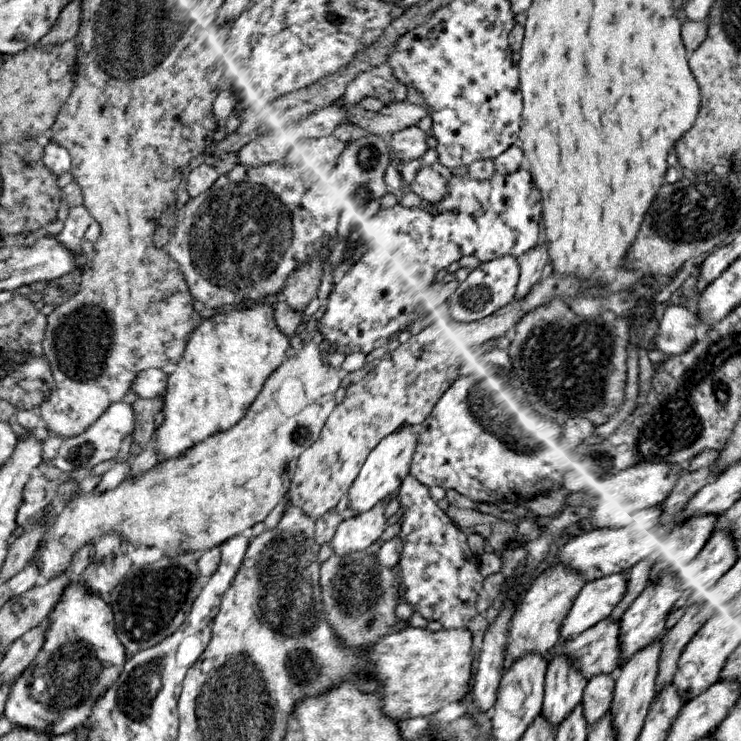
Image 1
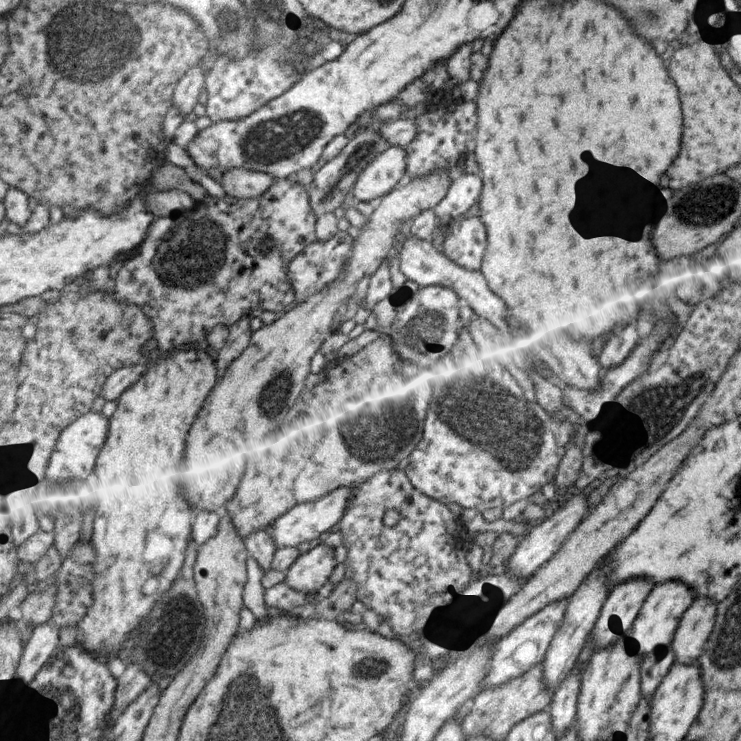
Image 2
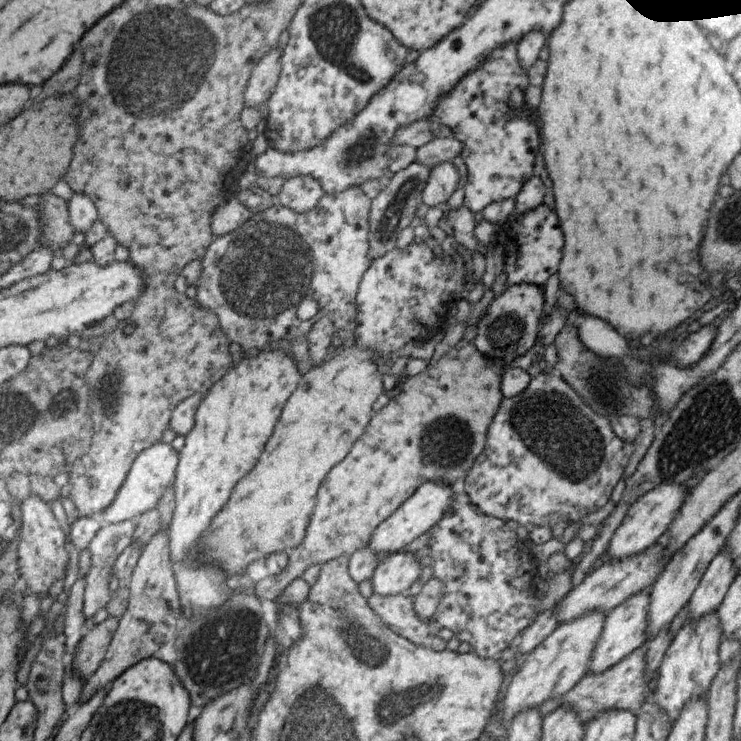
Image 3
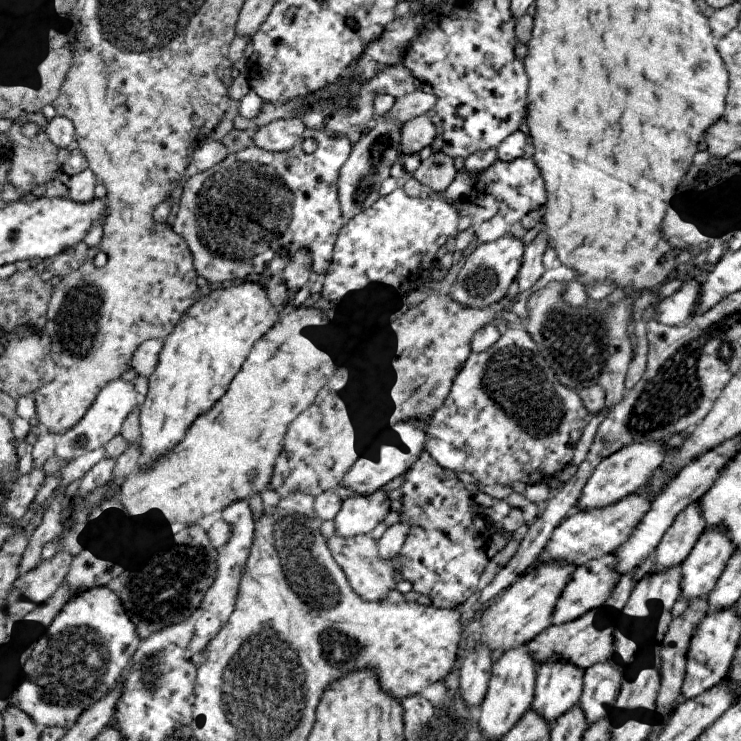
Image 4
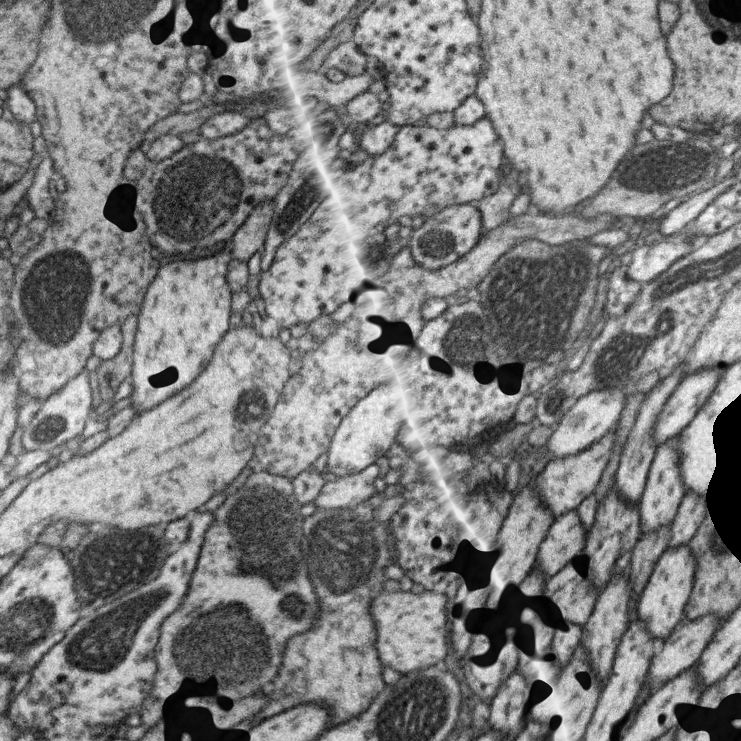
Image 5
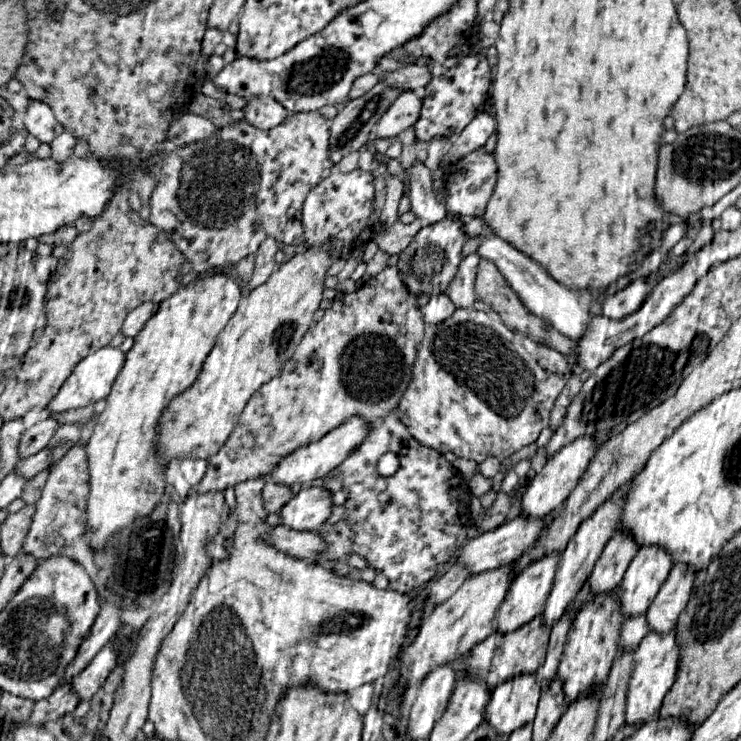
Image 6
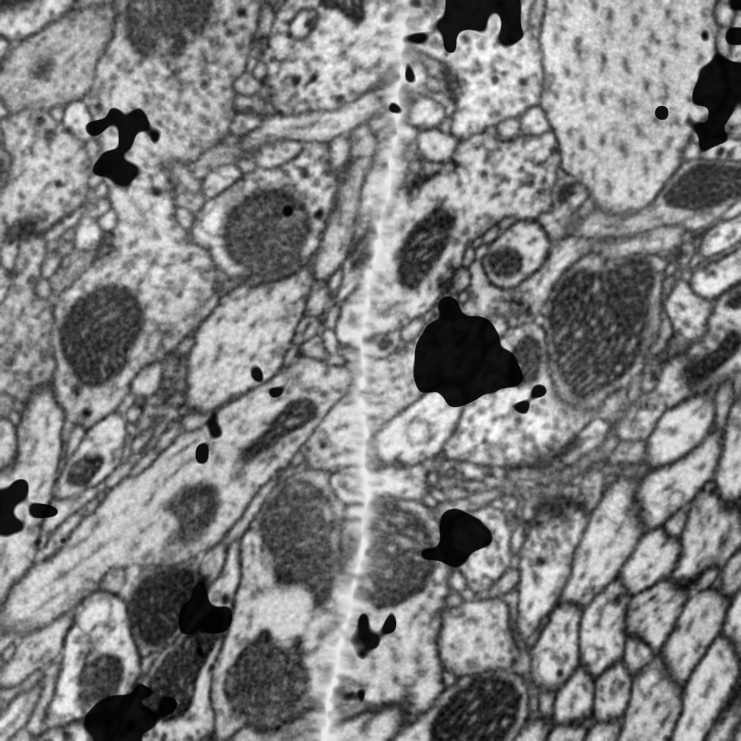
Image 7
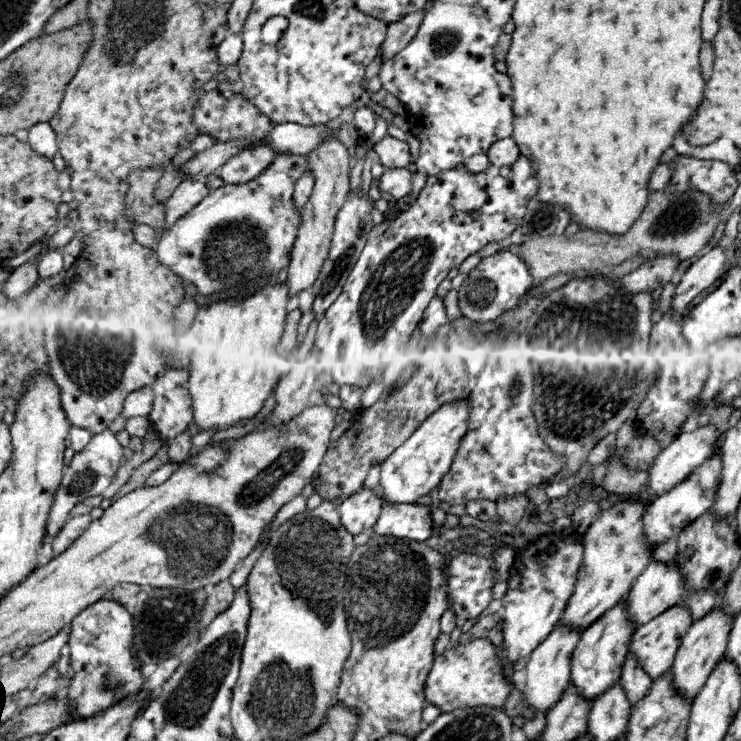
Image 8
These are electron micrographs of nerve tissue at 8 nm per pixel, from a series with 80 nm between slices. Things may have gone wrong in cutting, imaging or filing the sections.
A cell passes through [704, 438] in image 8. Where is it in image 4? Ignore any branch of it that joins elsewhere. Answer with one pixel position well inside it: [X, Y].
[620, 474]

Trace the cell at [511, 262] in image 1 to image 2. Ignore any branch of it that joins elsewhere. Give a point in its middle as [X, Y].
[427, 326]

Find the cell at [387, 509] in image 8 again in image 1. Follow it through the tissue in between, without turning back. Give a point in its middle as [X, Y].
[352, 536]

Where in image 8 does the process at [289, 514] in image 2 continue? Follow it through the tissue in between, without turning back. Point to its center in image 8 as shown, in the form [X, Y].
[414, 469]

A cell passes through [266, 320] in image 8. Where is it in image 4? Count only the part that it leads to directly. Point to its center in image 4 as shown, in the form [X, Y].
[203, 355]

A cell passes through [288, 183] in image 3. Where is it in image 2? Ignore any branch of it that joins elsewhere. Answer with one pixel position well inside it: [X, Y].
[239, 183]

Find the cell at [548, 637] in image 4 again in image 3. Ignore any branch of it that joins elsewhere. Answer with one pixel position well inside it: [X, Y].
[624, 686]

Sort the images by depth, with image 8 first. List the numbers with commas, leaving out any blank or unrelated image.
8, 7, 5, 1, 4, 3, 6, 2

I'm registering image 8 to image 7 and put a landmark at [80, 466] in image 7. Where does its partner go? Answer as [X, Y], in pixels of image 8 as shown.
[84, 476]

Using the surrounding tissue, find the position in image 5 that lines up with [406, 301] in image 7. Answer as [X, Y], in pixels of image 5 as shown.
[333, 290]

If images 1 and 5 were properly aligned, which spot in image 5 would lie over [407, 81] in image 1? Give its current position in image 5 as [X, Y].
[365, 52]

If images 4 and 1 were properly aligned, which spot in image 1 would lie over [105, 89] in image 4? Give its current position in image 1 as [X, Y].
[95, 122]

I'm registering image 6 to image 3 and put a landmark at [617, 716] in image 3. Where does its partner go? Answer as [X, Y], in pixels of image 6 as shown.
[529, 670]

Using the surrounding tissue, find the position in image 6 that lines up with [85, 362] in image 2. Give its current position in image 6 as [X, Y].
[113, 294]

